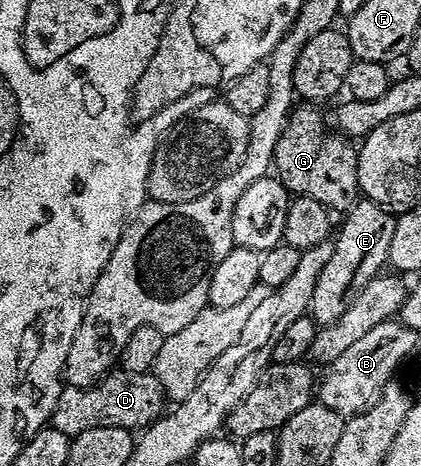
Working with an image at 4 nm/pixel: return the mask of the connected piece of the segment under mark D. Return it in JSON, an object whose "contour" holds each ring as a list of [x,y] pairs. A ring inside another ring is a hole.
{"contour":[[[116,368],[102,382],[93,386],[64,385],[49,424],[57,428],[57,432],[65,432],[69,436],[98,426],[139,432],[164,413],[163,402],[165,403],[163,385],[153,372],[131,372]]]}

